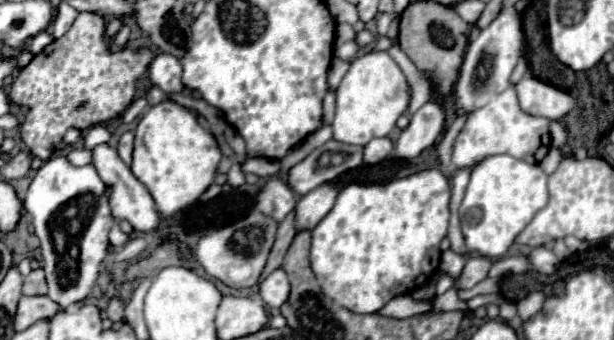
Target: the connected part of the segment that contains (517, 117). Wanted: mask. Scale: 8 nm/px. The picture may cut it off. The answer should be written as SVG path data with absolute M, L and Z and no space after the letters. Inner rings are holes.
M509 88L503 94L499 94L493 102L489 102L485 108L479 108L469 114L463 130L455 138L451 162L457 168L463 168L463 166L473 166L475 162L481 162L483 158L493 154L509 154L529 164L539 164L543 156L549 152L549 144L551 144L549 120L525 114L519 108L515 90Z

